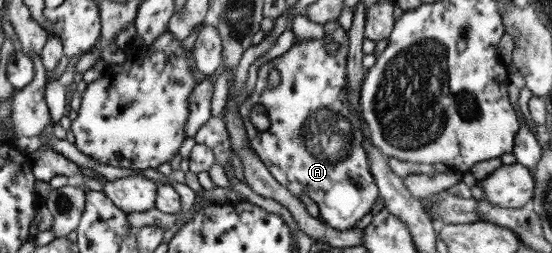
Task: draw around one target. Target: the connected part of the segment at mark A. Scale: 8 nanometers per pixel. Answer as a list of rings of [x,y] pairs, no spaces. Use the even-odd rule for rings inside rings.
[[[330,20],[323,23],[324,36],[330,35],[331,39],[338,44],[336,52],[334,54],[328,54],[322,46],[322,40],[320,39],[305,39],[296,40],[292,42],[291,46],[281,55],[275,57],[273,60],[268,60],[264,64],[258,67],[256,71],[256,81],[250,95],[237,107],[237,112],[243,123],[249,146],[255,151],[255,154],[260,158],[260,161],[264,164],[264,167],[269,171],[269,174],[280,184],[283,185],[296,199],[305,193],[316,204],[319,211],[319,219],[327,224],[328,227],[338,231],[350,230],[354,228],[354,223],[360,221],[366,213],[369,213],[371,205],[378,197],[379,193],[372,177],[367,155],[363,146],[363,125],[359,120],[359,117],[351,110],[351,105],[347,100],[347,79],[346,79],[346,62],[347,62],[347,33],[338,24],[336,20]],[[274,68],[280,75],[279,85],[274,88],[267,88],[266,79],[268,76],[268,70]],[[260,104],[265,109],[266,116],[269,119],[269,126],[263,130],[256,130],[254,125],[250,122],[248,114],[253,105]]]

